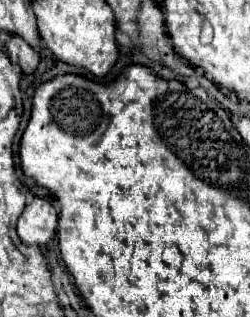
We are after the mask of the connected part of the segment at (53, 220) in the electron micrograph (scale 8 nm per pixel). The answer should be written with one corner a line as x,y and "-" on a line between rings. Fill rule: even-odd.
35,198
27,204
25,212
19,218
17,234
27,246
43,248
53,236
57,228
57,210
41,198

